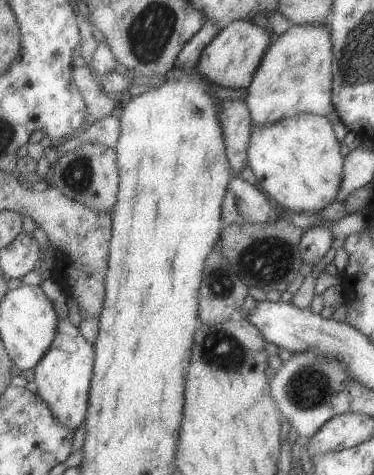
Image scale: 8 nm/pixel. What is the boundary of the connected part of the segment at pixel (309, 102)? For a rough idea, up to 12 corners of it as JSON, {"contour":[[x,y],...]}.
{"contour":[[327,24],[274,36],[246,89],[251,125],[327,117]]}

